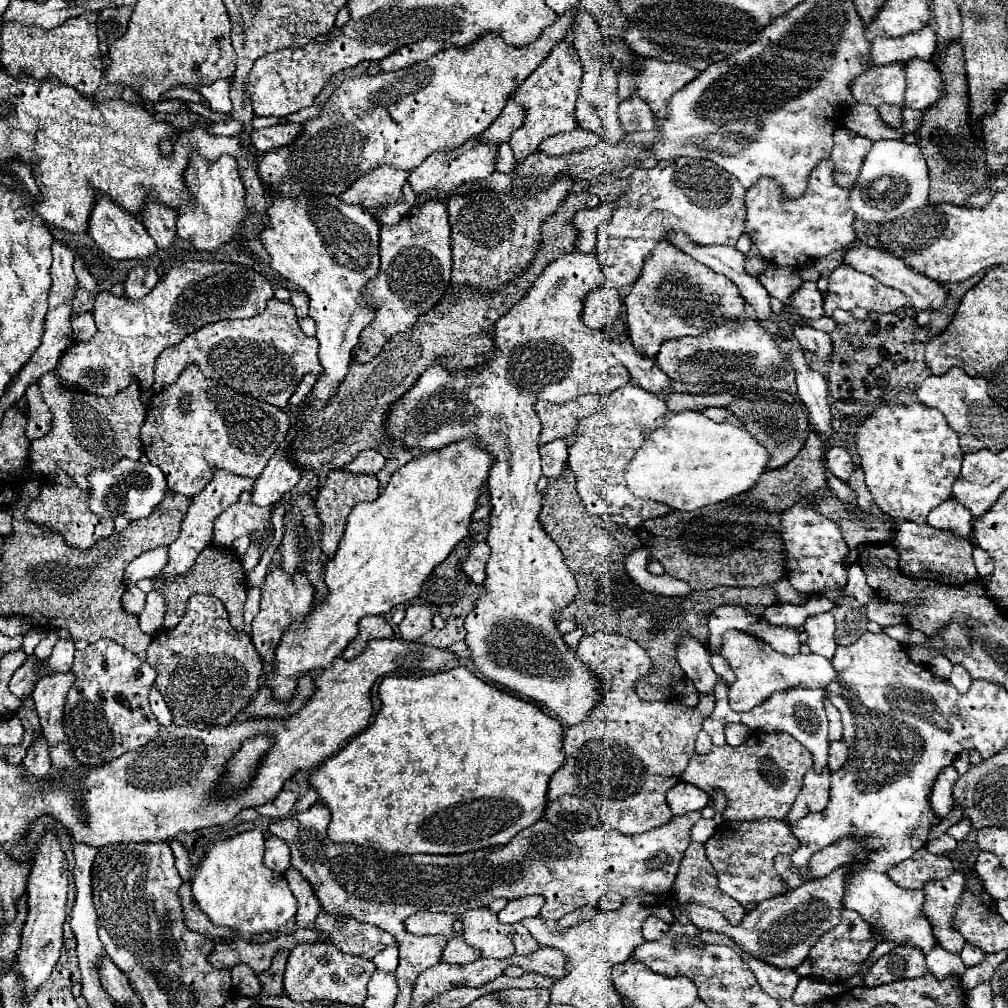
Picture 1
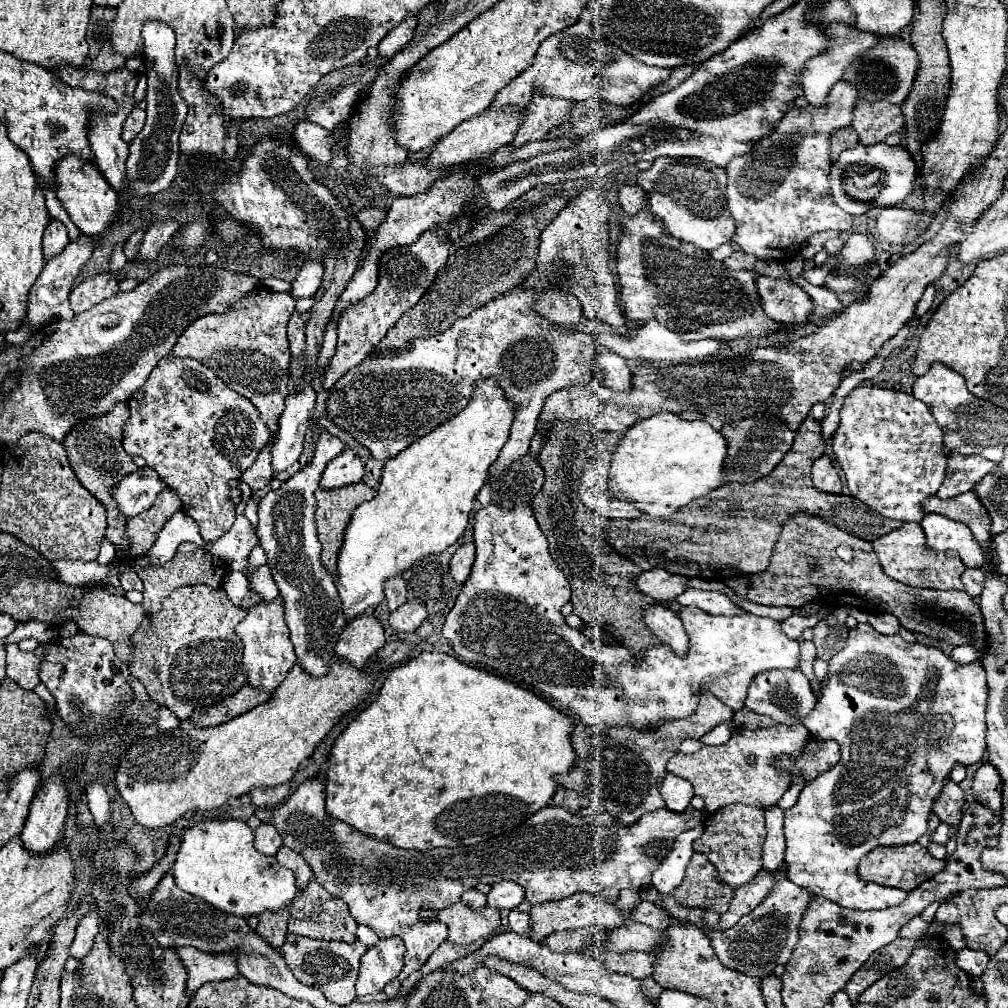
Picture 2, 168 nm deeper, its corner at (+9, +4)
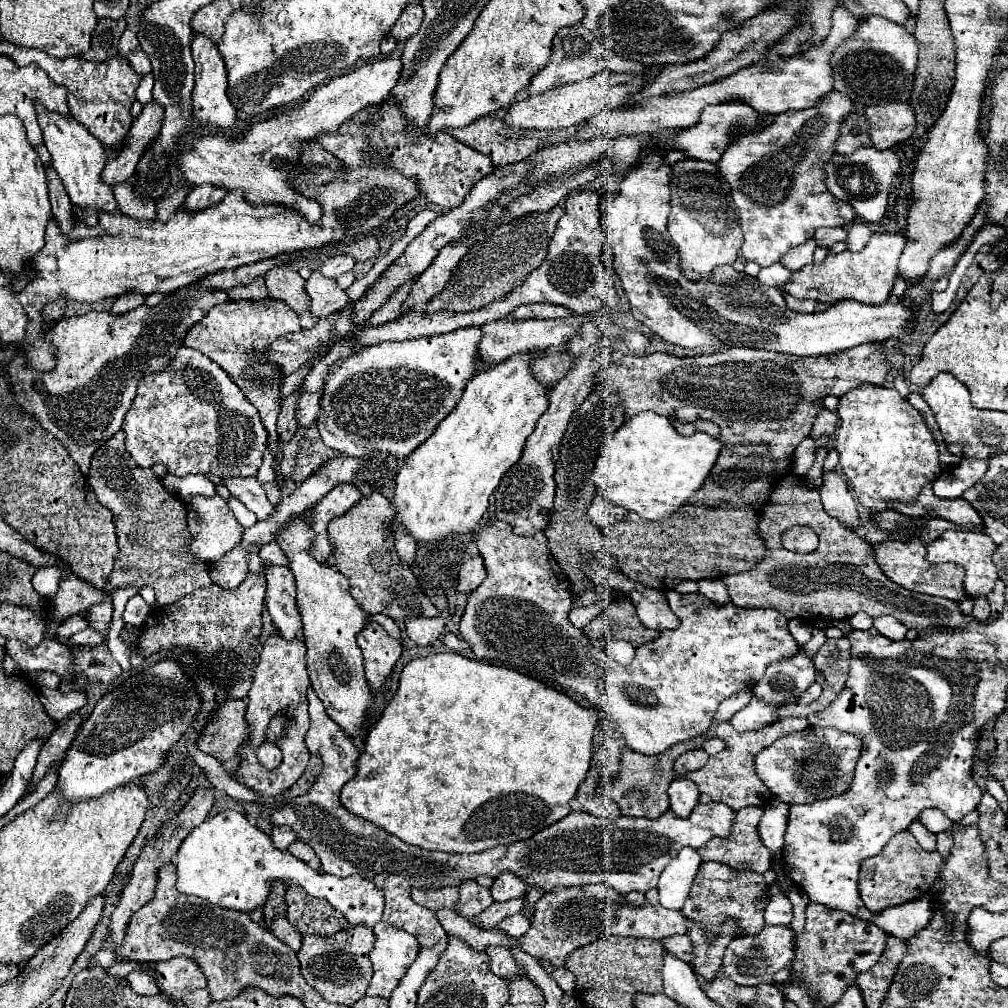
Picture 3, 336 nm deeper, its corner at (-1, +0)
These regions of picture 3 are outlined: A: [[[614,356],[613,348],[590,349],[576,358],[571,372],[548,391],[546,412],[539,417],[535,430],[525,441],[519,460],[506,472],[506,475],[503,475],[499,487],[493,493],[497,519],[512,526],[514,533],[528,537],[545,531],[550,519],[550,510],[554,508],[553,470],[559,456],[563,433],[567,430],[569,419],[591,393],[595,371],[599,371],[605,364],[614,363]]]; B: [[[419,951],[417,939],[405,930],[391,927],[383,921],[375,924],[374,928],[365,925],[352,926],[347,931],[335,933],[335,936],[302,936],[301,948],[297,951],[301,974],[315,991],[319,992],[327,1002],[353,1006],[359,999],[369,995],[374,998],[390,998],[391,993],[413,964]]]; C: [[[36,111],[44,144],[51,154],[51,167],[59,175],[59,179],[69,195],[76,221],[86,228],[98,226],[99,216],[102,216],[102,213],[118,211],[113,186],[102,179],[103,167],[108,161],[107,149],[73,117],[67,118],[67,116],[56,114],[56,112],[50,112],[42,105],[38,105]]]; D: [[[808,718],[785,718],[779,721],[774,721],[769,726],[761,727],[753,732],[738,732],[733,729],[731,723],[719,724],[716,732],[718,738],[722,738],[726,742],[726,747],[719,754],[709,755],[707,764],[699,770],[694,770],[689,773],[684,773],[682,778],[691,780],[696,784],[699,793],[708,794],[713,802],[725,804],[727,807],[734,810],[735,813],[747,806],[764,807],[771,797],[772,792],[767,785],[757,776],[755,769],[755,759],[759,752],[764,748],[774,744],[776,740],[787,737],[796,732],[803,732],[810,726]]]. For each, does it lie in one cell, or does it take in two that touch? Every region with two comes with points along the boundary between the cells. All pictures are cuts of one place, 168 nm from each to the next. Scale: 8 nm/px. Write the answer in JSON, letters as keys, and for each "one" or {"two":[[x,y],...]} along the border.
{"A":"one","B":{"two":[[372,929],[375,939],[368,953],[372,975],[365,991],[366,994]]},"C":"one","D":"one"}

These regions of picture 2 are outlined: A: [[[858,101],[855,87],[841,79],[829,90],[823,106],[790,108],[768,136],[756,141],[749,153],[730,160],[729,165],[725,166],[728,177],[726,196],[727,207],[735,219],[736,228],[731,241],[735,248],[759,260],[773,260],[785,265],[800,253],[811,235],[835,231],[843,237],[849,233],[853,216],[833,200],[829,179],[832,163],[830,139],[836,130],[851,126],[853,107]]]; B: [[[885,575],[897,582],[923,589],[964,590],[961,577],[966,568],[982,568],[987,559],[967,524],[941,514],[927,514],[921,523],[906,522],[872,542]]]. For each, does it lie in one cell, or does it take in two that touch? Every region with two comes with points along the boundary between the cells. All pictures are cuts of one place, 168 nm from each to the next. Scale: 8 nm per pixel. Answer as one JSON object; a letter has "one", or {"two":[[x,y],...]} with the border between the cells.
{"A":"one","B":{"two":[[920,523],[919,525],[925,538],[924,543],[931,550],[953,550],[966,567]]}}

